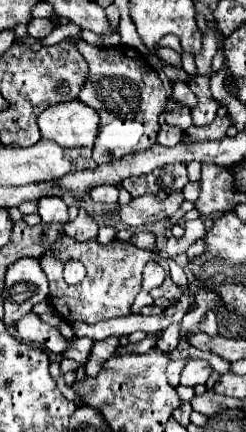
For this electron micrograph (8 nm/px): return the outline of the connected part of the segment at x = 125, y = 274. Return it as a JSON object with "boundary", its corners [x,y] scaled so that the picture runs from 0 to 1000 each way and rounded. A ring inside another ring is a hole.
{"boundary":[[[252,544],[236,553],[236,563],[220,563],[220,572],[203,572],[203,581],[187,581],[187,590],[171,590],[163,613],[203,655],[203,683],[195,683],[203,706],[228,715],[228,725],[252,734],[252,743],[293,752],[301,743],[398,748],[423,738],[520,729],[520,711],[537,706],[545,688],[577,669],[577,623],[602,604],[634,604],[675,627],[691,627],[683,604],[667,595],[650,595],[602,576],[569,576],[537,563],[463,553],[431,567],[407,567],[398,553],[309,558],[276,544]],[[285,600],[309,600],[350,618],[341,650],[301,664],[268,660],[252,646],[252,623],[260,623],[268,604],[285,604]]]}

